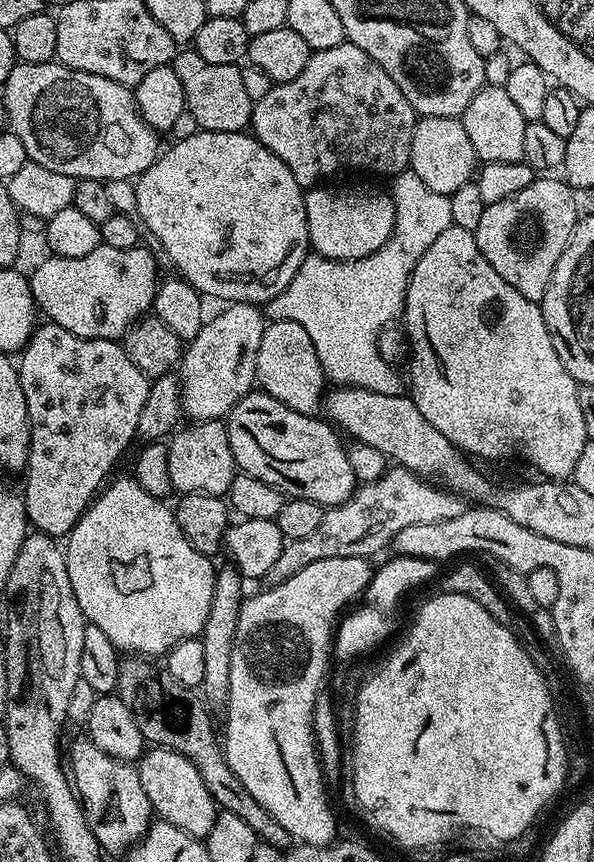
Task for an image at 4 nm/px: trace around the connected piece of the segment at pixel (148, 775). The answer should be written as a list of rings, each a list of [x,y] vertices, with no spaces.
[[[149,747],[138,761],[142,790],[146,790],[146,798],[152,804],[152,811],[157,817],[170,826],[178,826],[186,834],[197,838],[207,838],[210,826],[214,826],[214,818],[218,811],[216,799],[206,790],[206,782],[202,782],[202,774],[198,774],[198,766],[190,762],[182,754],[169,748]]]

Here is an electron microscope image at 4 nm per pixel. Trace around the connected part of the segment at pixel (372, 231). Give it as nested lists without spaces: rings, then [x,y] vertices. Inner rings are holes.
[[[313,186],[304,193],[308,243],[311,251],[328,260],[361,260],[378,251],[392,236],[396,207],[384,192],[335,192],[328,186]]]

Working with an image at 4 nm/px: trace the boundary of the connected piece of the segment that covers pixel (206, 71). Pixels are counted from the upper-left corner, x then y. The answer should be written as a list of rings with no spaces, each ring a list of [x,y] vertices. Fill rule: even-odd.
[[[180,50],[172,57],[170,67],[182,82],[184,107],[194,114],[201,130],[206,132],[243,132],[252,123],[254,96],[248,93],[248,84],[237,65],[217,66],[198,58],[195,50]],[[188,51],[188,52],[184,52]]]

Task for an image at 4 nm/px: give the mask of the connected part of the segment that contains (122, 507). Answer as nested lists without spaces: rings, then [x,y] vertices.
[[[134,478],[114,480],[93,499],[87,510],[81,514],[79,522],[72,527],[72,531],[66,537],[64,561],[66,570],[70,574],[70,586],[74,590],[74,598],[78,598],[78,606],[82,610],[85,621],[98,626],[98,630],[104,631],[106,638],[110,638],[110,642],[114,642],[117,650],[124,654],[139,654],[144,658],[160,658],[178,642],[191,640],[201,635],[203,627],[206,626],[207,614],[210,613],[211,599],[214,598],[217,569],[212,568],[213,561],[209,557],[203,556],[201,552],[194,550],[194,546],[190,546],[190,542],[184,537],[178,526],[175,511],[169,505],[167,508],[164,505],[167,503],[163,499],[146,494],[146,490],[142,490],[140,483]]]

